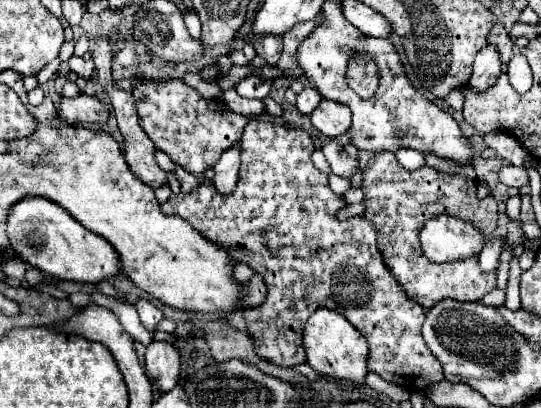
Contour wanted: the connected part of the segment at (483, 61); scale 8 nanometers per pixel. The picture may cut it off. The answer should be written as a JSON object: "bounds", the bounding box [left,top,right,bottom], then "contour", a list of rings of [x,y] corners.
{"bounds":[468,45,500,93],"contour":[[[486,45],[474,59],[474,69],[468,87],[476,93],[482,93],[496,83],[498,75],[500,75],[500,55],[496,53],[496,49]]]}

